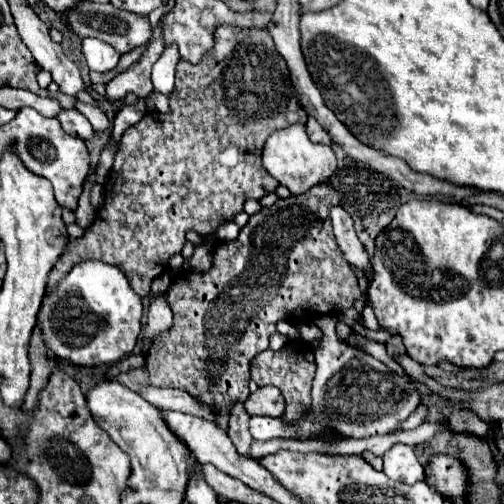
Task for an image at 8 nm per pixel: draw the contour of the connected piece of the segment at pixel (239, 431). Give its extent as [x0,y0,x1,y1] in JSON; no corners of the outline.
[232,402,252,456]

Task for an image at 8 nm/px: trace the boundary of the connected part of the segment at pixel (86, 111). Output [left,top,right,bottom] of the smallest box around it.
[74,100,110,130]

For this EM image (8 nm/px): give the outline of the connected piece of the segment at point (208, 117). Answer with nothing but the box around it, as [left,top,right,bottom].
[48,24,306,296]

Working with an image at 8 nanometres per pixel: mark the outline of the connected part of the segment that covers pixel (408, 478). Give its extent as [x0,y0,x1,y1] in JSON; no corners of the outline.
[384,444,424,484]

